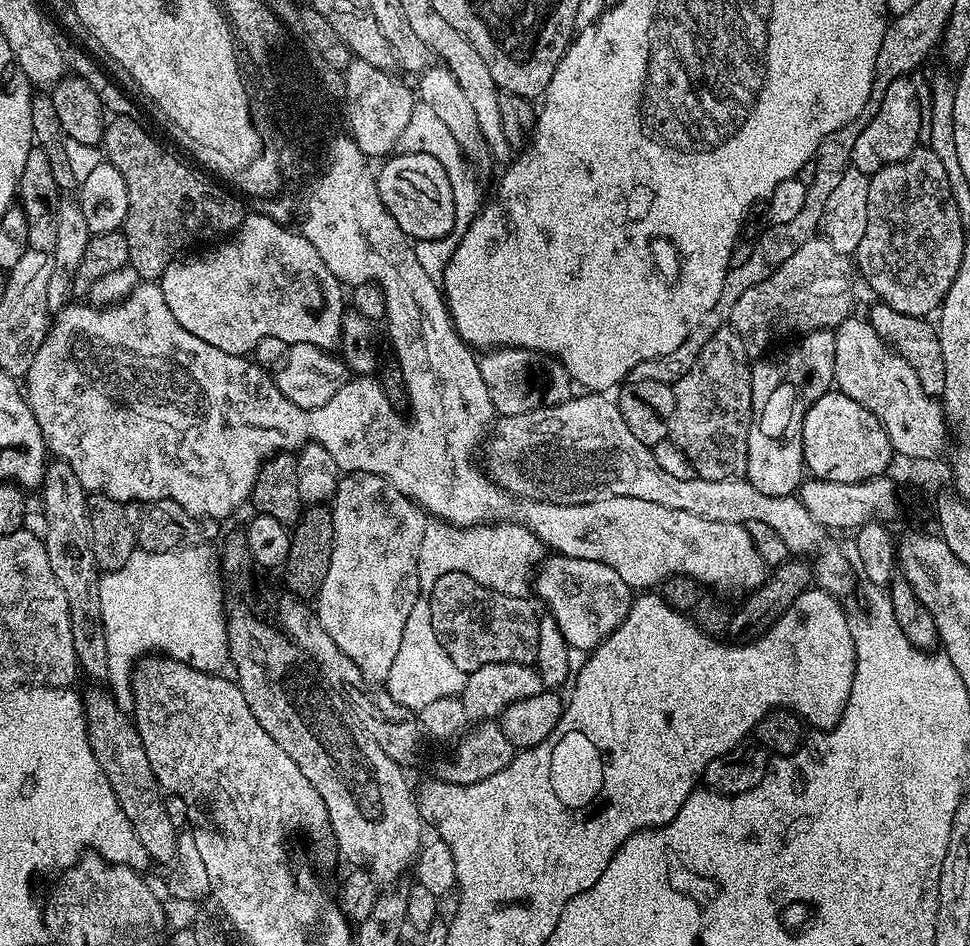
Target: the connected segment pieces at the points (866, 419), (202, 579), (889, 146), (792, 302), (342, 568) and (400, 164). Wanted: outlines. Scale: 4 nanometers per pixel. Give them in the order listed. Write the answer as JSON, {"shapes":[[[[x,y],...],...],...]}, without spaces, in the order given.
{"shapes":[[[[830,390],[810,406],[806,418],[802,422],[802,454],[804,467],[817,480],[829,480],[839,484],[853,484],[866,482],[876,476],[883,476],[889,471],[888,463],[894,460],[892,443],[878,418],[866,410],[854,398],[842,394],[838,390]]],[[[201,542],[195,546],[175,548],[169,552],[145,552],[137,550],[126,558],[118,570],[106,572],[100,578],[100,601],[102,602],[102,626],[106,626],[106,650],[108,651],[108,679],[110,691],[118,706],[125,710],[132,706],[132,670],[134,662],[145,654],[160,653],[189,664],[194,670],[225,671],[228,658],[228,621],[226,604],[220,601],[216,580],[211,576],[214,556]]],[[[900,76],[882,94],[882,106],[878,106],[878,114],[870,118],[866,130],[858,134],[858,142],[854,142],[851,167],[860,172],[871,174],[906,158],[921,143],[919,136],[919,102],[918,84],[908,76]]],[[[822,238],[810,239],[802,246],[798,246],[798,250],[794,250],[794,254],[790,254],[790,258],[786,258],[786,262],[782,262],[782,266],[774,270],[774,274],[770,274],[770,278],[758,282],[758,286],[750,286],[750,290],[746,290],[746,294],[742,294],[742,298],[734,302],[731,327],[736,327],[737,334],[741,336],[737,337],[742,341],[745,349],[752,354],[760,351],[763,353],[765,351],[763,348],[775,336],[788,336],[791,332],[803,334],[835,329],[837,324],[848,319],[854,312],[852,272],[854,276],[854,268],[849,257],[838,254],[838,250],[830,246],[830,242]]],[[[369,472],[341,475],[330,507],[334,530],[330,570],[326,570],[326,578],[314,597],[316,617],[322,622],[322,630],[330,634],[334,646],[338,646],[357,673],[360,671],[368,680],[384,682],[402,643],[402,630],[405,629],[409,610],[418,598],[416,563],[420,557],[422,538],[426,535],[426,513],[390,482]]],[[[401,151],[400,156],[396,155],[389,155],[381,163],[385,164],[378,168],[376,177],[386,210],[413,241],[442,238],[455,224],[454,190],[450,190],[450,178],[446,178],[442,162],[421,152]]]]}

